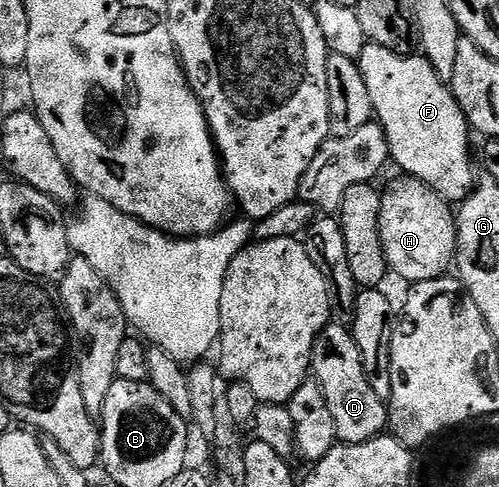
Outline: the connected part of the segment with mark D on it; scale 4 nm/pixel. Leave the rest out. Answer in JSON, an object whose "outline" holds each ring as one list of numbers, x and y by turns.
{"outline":[[331,323,322,328,314,344,310,364,313,380,320,383,324,399,328,399,328,411,332,411,332,423,336,423,336,435,341,444,368,443,387,432,390,424,387,402,372,391,372,383,368,383,368,375,364,371,360,347,356,347,354,334,345,324]]}

